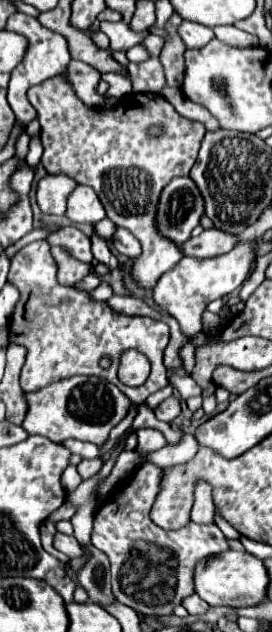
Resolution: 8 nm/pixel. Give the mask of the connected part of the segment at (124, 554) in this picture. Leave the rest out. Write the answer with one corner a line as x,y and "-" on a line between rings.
143,464
141,468
137,468
135,474
121,488
121,492
95,514
95,524
93,524
93,534
91,534
91,544
99,548
111,562
111,584
113,584
113,594
117,596
117,600
141,614
155,614
155,616
173,614
173,608
179,606
183,598
195,592
193,568
197,560
229,550
223,532
215,524
203,526
203,524
191,522
179,530
163,530
151,522
149,512
159,492
161,474
163,474
161,468
151,466
151,464

